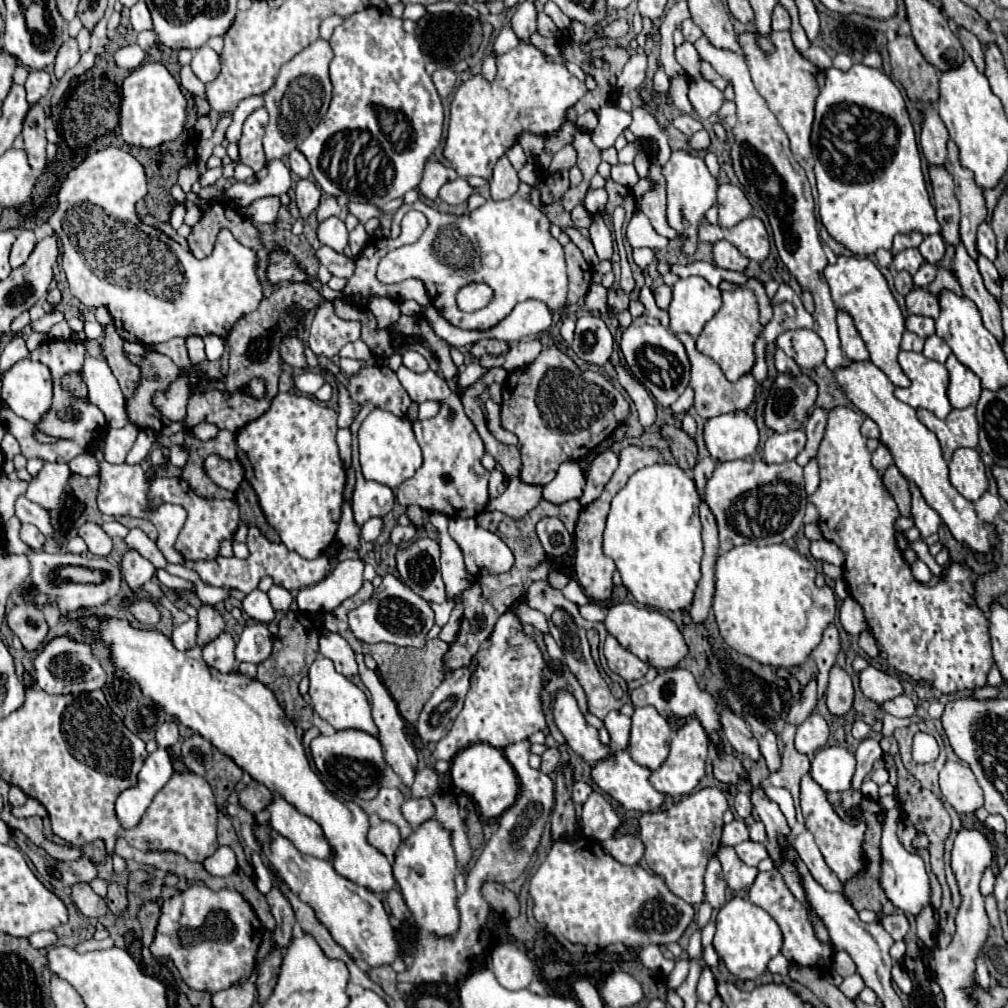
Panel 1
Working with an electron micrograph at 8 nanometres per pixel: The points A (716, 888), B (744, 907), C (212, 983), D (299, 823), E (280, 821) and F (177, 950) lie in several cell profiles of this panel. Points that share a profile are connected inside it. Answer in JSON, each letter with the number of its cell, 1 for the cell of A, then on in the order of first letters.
{"A":1,"B":2,"C":3,"D":4,"E":4,"F":3}

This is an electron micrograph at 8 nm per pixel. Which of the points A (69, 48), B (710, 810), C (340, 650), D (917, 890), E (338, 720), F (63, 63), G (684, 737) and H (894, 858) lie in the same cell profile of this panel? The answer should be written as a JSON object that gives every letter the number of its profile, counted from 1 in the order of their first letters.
{"A":1,"B":2,"C":3,"D":4,"E":5,"F":1,"G":6,"H":4}

